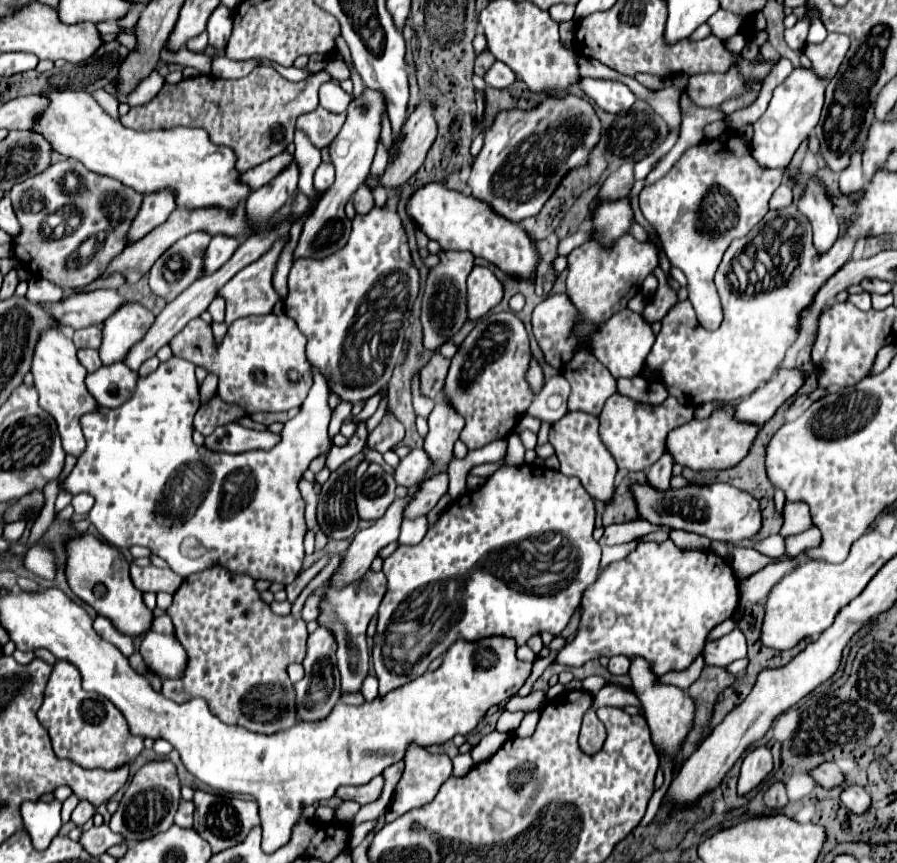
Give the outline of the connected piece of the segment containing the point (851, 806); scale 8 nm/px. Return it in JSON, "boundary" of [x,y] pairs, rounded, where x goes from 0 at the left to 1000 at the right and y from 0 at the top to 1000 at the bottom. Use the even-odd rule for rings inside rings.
{"boundary":[[[944,910],[942,917],[938,919],[938,928],[953,944],[964,944],[964,940],[969,940],[969,935],[971,935],[969,919],[962,912],[958,912],[958,910]]]}

